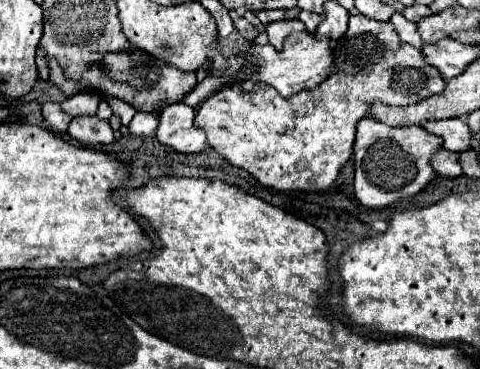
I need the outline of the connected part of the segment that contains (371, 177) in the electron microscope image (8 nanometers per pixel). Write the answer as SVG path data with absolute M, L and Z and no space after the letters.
M365 117L357 123L357 139L355 139L355 197L365 207L387 207L405 197L417 195L433 177L435 169L431 165L431 157L443 147L443 139L427 133L423 127L389 127L373 117Z

